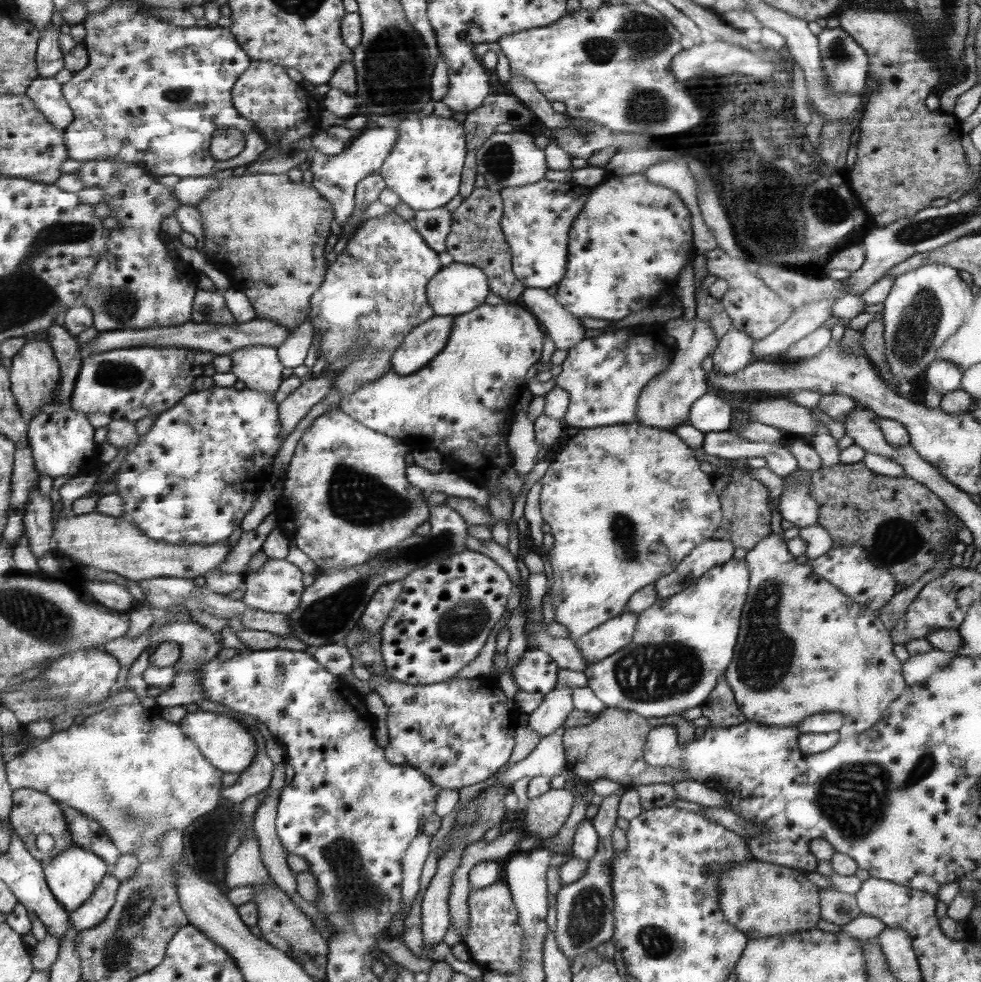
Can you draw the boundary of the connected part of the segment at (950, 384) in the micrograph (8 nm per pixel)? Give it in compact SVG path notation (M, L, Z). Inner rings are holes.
M933 359L925 370L925 380L928 389L934 388L941 396L960 386L962 370L952 362L943 359Z

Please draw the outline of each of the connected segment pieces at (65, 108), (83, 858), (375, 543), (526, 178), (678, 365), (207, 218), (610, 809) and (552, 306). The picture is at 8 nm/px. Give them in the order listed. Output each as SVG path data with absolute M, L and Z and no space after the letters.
M39 77L34 79L33 84L26 92L44 112L51 124L57 128L67 130L73 124L74 110L64 95L64 84L55 77Z
M76 845L56 856L49 864L45 864L44 871L53 895L58 898L67 912L72 913L87 903L100 888L103 880L109 874L109 865L103 856Z
M330 410L317 416L297 441L283 476L282 493L274 510L278 526L320 572L340 572L363 564L375 555L413 539L415 528L431 513L427 512L419 489L411 488L404 473L403 456L411 449L406 441L373 432L341 410Z
M521 131L493 133L475 153L475 172L483 176L486 184L496 184L499 188L517 188L539 182L547 167L543 150L535 148L531 135Z
M697 315L689 320L679 316L662 324L665 333L676 341L676 352L669 366L640 392L634 422L672 432L675 427L687 422L692 405L709 392L701 360L712 354L717 342L711 326L703 321Z
M244 172L238 177L217 181L210 193L193 207L200 216L204 254L210 256L215 268L226 274L233 290L245 294L256 318L270 319L291 330L304 323L311 308L311 298L320 290L326 272L323 246L327 234L331 234L332 204L311 184L292 183L285 173Z
M620 786L613 795L603 796L597 810L597 814L590 820L593 829L596 830L597 850L595 855L588 860L585 875L575 883L561 886L556 894L556 943L559 950L570 960L580 952L595 948L600 942L611 939L613 934L613 907L611 888L611 859L614 850L611 842L611 833L615 829L617 818L617 806L620 796L627 788Z
M525 287L518 302L522 303L533 316L537 316L537 320L540 320L541 327L545 330L549 340L555 345L555 349L567 350L571 346L575 346L577 342L585 340L584 333L587 329L583 329L579 325L578 319L565 311L563 306L555 301L551 291Z

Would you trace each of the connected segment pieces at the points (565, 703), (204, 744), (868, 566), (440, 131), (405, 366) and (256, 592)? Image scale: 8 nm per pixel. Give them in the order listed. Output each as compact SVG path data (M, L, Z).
M555 686L551 692L545 694L541 704L526 715L526 728L541 737L555 732L574 709L570 697L571 689L568 686Z
M211 711L185 713L178 722L185 736L197 746L200 753L207 758L209 764L223 772L241 773L255 756L255 740L252 735L237 721L227 715Z
M848 544L839 548L832 546L823 556L809 560L809 565L817 576L829 581L829 584L836 585L857 604L865 605L874 611L885 606L895 594L895 579L886 570L873 566L868 554L858 544Z
M433 113L416 115L399 121L395 142L377 173L384 179L384 186L395 191L400 202L408 204L409 208L433 210L459 194L459 172L464 168L466 154L467 137L461 118L439 118Z
M434 314L425 323L413 328L392 354L392 371L405 376L423 368L441 349L451 332L452 316Z
M285 559L268 560L255 572L243 574L246 589L240 601L255 610L287 615L296 609L305 588L303 575Z

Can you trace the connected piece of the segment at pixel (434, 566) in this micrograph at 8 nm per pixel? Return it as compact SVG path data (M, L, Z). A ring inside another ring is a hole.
M469 550L450 554L412 570L399 582L403 585L395 606L380 630L380 653L386 675L410 685L435 684L445 681L477 656L489 630L505 610L511 594L511 577L483 553Z

